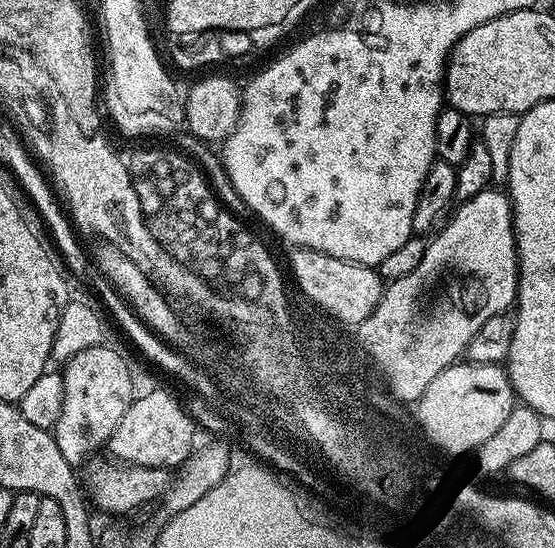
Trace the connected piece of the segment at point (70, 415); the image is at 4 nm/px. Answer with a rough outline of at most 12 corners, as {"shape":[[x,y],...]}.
{"shape":[[82,345],[60,371],[66,460],[109,444],[136,398],[125,357]]}

